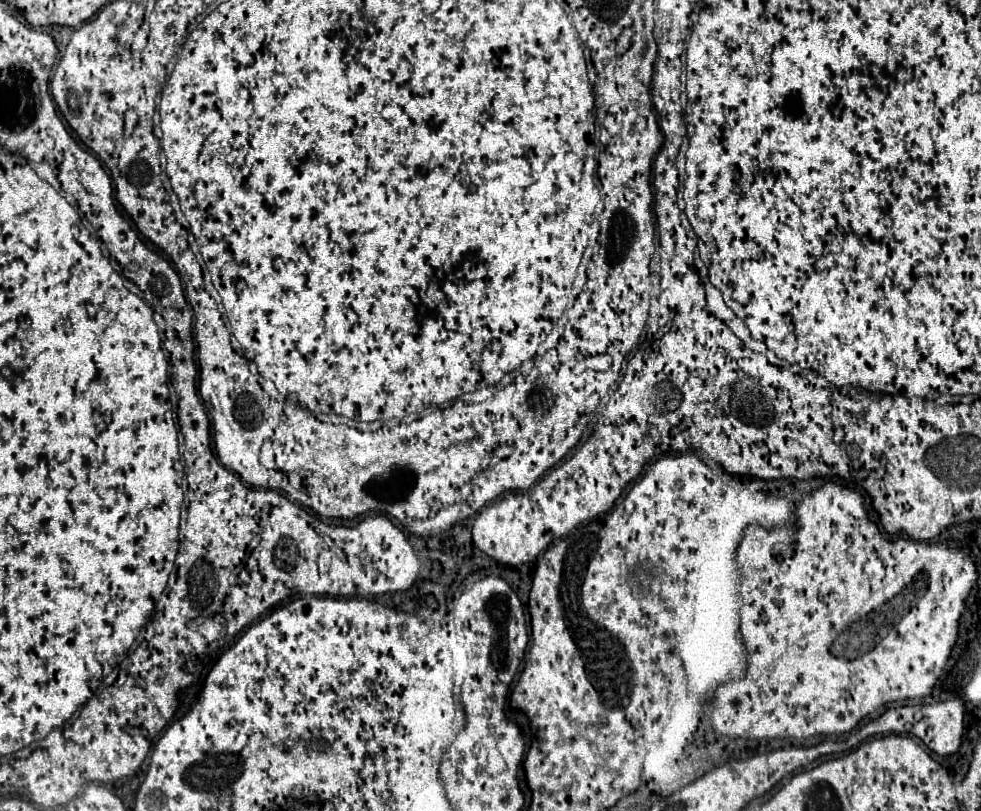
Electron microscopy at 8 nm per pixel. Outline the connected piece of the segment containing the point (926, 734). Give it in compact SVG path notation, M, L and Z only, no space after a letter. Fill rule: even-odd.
M955 697L920 709L922 719L914 721L912 735L938 755L956 753L964 733L964 701Z

